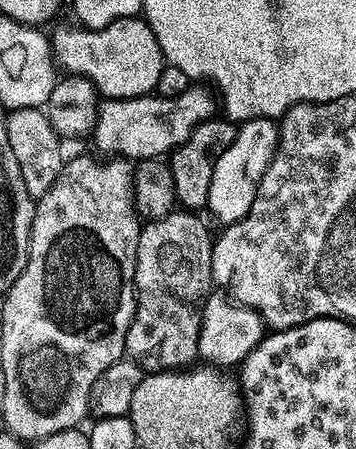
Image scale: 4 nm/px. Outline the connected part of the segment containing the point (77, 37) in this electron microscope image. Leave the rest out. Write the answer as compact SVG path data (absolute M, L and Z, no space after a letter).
M139 16L119 18L102 29L58 24L49 34L55 64L71 76L83 77L105 98L134 99L151 94L166 64L159 42Z

